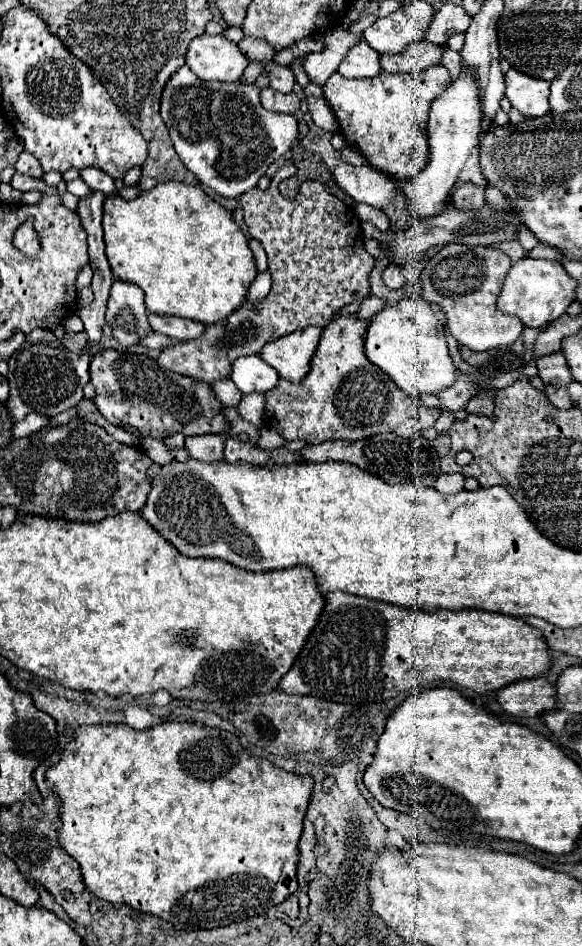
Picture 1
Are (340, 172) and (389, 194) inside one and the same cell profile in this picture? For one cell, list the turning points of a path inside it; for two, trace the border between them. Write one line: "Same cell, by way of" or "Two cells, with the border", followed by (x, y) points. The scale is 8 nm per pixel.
Same cell, by way of (360, 195)

